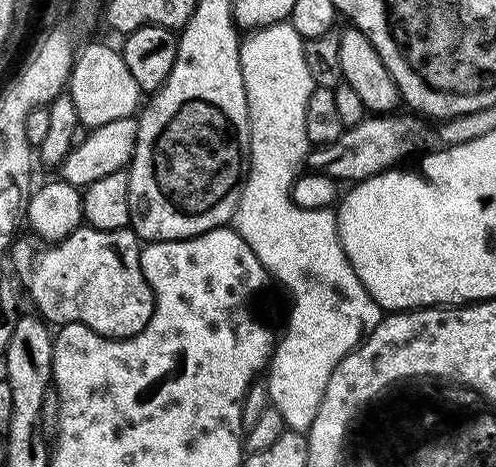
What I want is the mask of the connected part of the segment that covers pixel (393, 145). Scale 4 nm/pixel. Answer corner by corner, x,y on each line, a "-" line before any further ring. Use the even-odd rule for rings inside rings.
371,114
351,127
344,127
340,137
335,142
329,142
323,147
312,147
305,161
308,169
323,172
337,182
358,182
367,180
370,176
378,176
396,167
395,164
406,152
415,148
419,135
423,132
424,121
414,115

